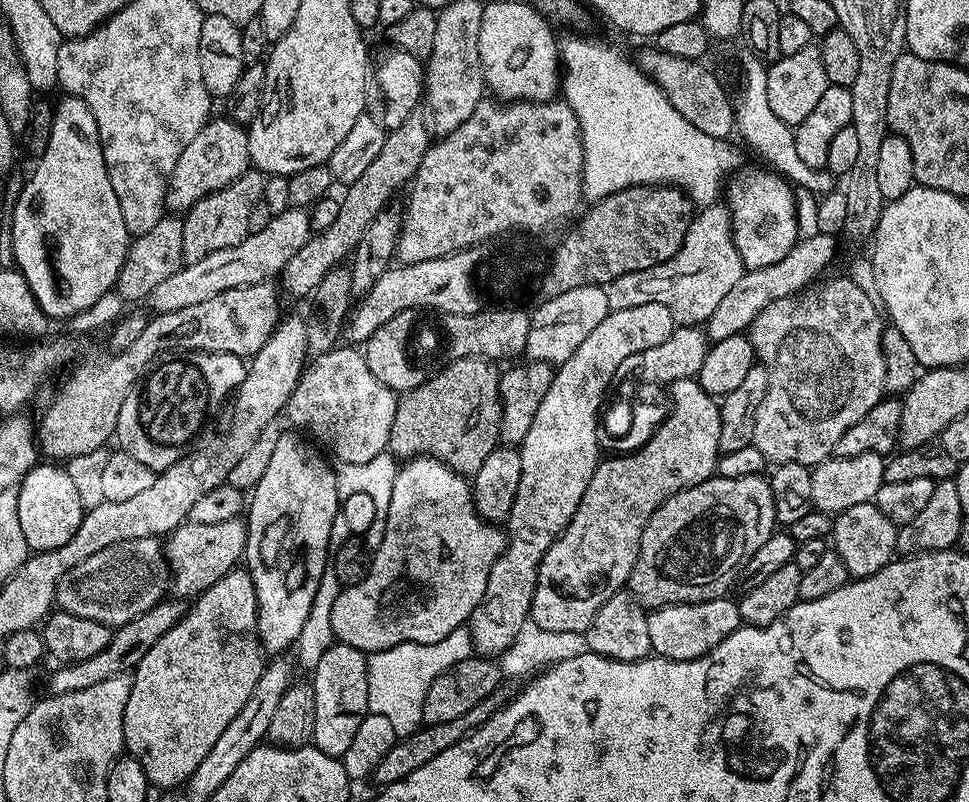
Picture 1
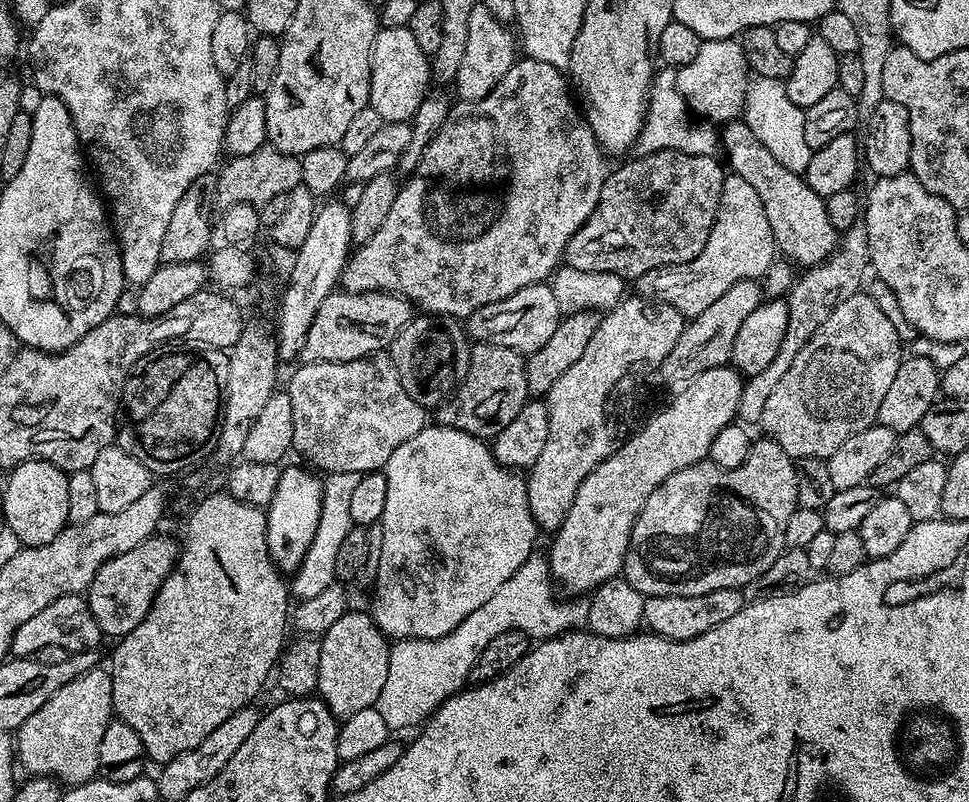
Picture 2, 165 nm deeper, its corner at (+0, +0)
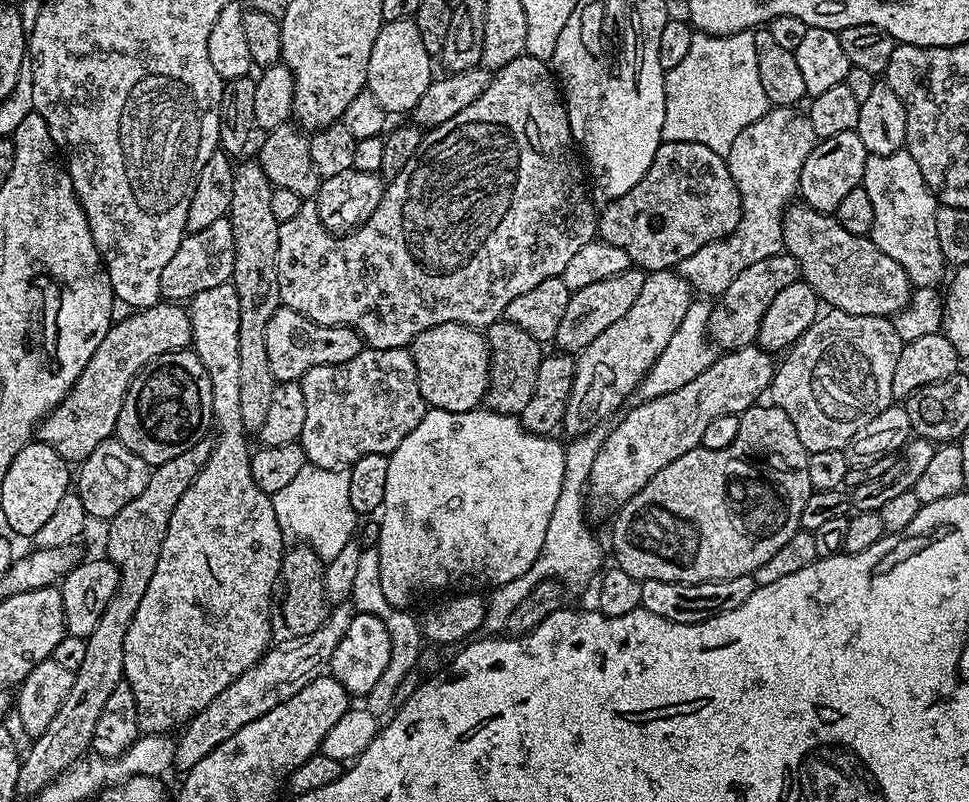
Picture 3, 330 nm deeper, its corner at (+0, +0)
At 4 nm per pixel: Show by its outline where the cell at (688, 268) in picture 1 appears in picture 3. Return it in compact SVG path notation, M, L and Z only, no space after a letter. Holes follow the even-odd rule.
M792 106L769 107L767 114L762 119L750 126L746 126L746 130L742 130L742 134L738 134L738 138L734 138L734 146L730 146L726 159L728 169L730 170L730 178L734 178L734 182L738 186L738 194L740 195L740 221L738 222L738 226L726 238L715 240L706 246L702 246L702 250L698 250L698 254L690 254L690 258L686 258L678 265L680 275L686 278L686 282L692 287L693 293L699 294L704 298L718 298L726 290L726 286L730 286L730 282L734 282L734 278L738 278L738 274L742 274L742 270L746 270L746 266L754 266L754 262L762 262L762 258L777 256L779 252L784 251L784 211L788 209L789 204L793 203L800 186L802 166L806 162L806 158L810 158L813 148L818 143L818 137L814 134L814 126L810 126L807 115L803 111L796 111L800 110Z

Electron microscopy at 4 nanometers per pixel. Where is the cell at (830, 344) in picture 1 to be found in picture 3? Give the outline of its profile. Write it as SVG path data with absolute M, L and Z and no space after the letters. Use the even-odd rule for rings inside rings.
M825 311L817 316L810 330L806 330L806 334L802 334L802 338L798 338L798 342L787 349L783 357L785 360L779 361L776 373L772 376L771 403L790 414L790 422L794 422L798 439L808 453L847 449L859 428L878 418L882 410L893 407L894 366L898 366L904 345L889 317Z

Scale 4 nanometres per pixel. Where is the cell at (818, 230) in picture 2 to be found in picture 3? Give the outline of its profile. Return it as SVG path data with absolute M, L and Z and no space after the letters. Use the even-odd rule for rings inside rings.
M793 202L784 211L784 251L798 262L801 277L829 309L846 314L892 318L907 307L912 297L912 280L906 270L902 270L902 266L894 262L894 258L882 254L882 250L878 250L878 246L874 246L868 236L850 234L850 230L842 230L835 215L814 210L803 202Z

